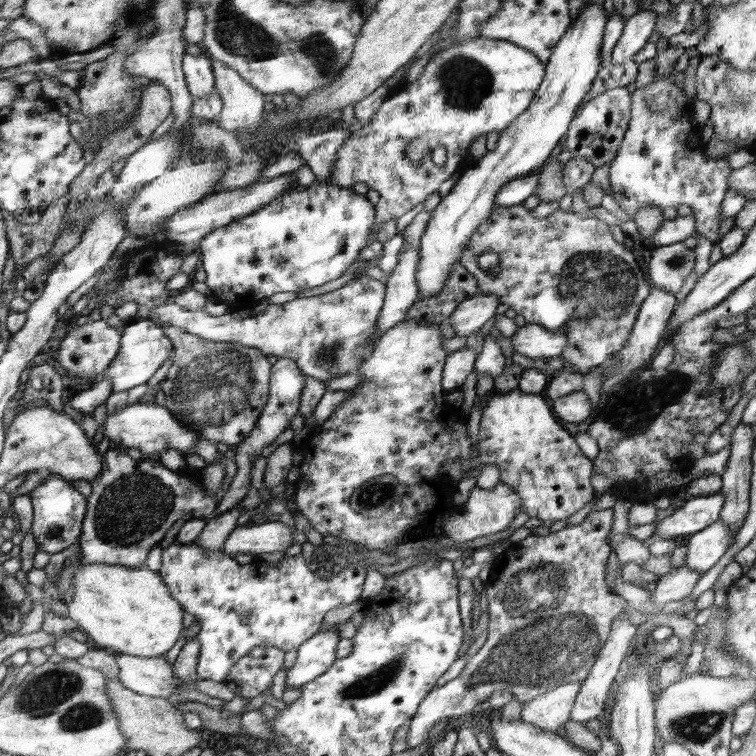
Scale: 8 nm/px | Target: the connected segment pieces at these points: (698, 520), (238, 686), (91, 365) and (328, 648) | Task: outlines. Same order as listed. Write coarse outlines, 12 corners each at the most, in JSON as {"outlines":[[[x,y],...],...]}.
{"outlines":[[[724,496],[689,497],[654,523],[665,540],[685,540],[719,521]],[[256,647],[232,665],[226,686],[258,696],[283,666],[284,651]],[[89,320],[56,354],[74,378],[103,373],[119,352],[120,330]],[[319,632],[298,648],[285,690],[322,676],[333,665],[340,634]]]}

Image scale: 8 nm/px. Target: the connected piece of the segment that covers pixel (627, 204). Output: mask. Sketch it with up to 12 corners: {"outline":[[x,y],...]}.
{"outline":[[657,52],[630,94],[608,190],[630,218],[690,206],[714,244],[733,169],[705,150],[671,75]]}

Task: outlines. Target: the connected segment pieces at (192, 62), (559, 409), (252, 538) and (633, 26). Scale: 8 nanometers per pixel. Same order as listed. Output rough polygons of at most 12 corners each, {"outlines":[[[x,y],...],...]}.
{"outlines":[[[184,52],[182,70],[190,94],[214,93],[212,60]],[[588,393],[552,401],[556,416],[575,427],[592,414]],[[280,521],[237,526],[222,551],[288,550],[294,529]],[[639,10],[625,20],[612,63],[633,61],[656,28],[658,16]]]}

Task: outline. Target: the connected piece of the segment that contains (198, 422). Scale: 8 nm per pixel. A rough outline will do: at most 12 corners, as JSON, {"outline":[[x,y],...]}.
{"outline":[[163,331],[180,422],[238,445],[270,394],[258,348]]}

